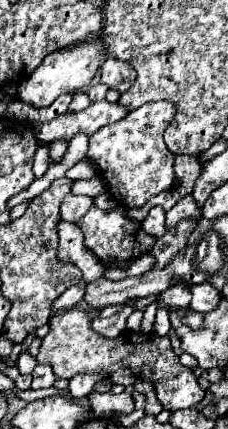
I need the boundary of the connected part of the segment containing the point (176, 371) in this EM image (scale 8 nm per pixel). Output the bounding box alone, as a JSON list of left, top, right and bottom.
[36,308,204,412]

